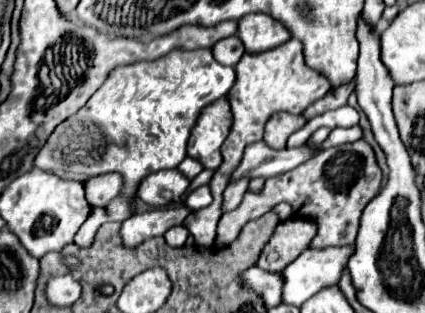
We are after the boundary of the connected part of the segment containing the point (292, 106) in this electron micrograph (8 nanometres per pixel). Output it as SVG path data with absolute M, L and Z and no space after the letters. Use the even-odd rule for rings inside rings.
M294 38L288 40L286 44L274 48L274 50L256 52L256 54L246 52L242 56L242 60L236 66L236 82L228 92L232 114L234 114L234 124L232 124L232 130L230 130L230 134L222 146L224 162L216 170L214 180L210 182L213 202L208 208L190 212L190 216L186 218L186 224L184 224L188 228L188 232L194 236L196 244L200 244L200 246L212 246L214 244L216 226L224 214L222 212L222 192L232 182L232 172L240 164L244 148L252 142L262 140L264 126L270 120L270 116L276 112L282 112L282 110L292 112L292 114L302 114L312 102L324 98L330 88L332 88L330 82L326 82L320 72L306 66L302 42L298 42Z

